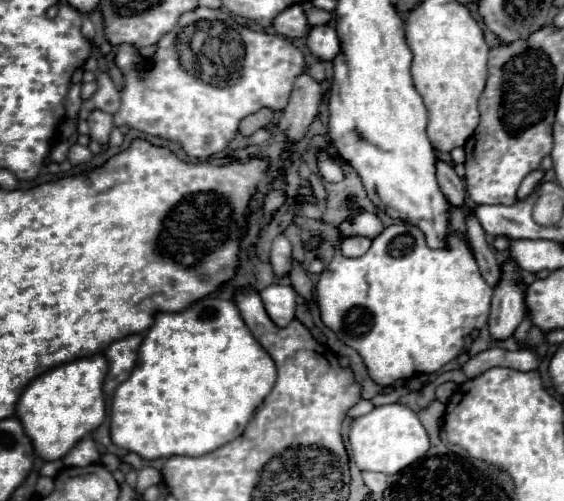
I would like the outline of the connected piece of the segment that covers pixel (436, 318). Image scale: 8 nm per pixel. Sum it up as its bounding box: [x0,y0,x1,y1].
[317,222,493,386]

